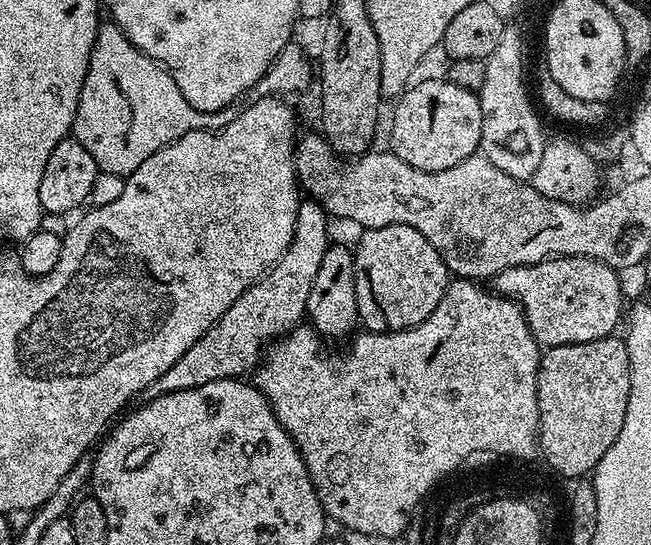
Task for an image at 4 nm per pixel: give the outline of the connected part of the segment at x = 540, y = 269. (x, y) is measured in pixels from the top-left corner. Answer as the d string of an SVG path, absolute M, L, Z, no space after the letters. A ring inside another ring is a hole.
M556 256L553 260L502 270L491 277L490 284L499 295L520 306L534 338L549 349L605 340L617 331L624 312L620 276L617 269L591 256Z

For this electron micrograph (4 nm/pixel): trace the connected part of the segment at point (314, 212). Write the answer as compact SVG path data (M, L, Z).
M311 203L300 205L294 222L294 238L290 246L286 246L286 254L278 258L276 265L261 280L251 284L238 302L234 302L234 306L230 306L230 310L226 310L226 314L222 314L222 318L218 318L218 322L214 322L214 326L210 326L210 330L206 330L206 334L202 334L202 338L198 338L198 342L194 342L194 346L190 346L190 350L186 350L166 374L162 374L162 378L154 378L154 382L146 386L142 393L145 401L158 398L164 392L206 386L206 382L247 377L257 367L262 345L291 332L305 319L310 286L314 286L318 266L322 266L322 257L330 243L329 213L319 203Z

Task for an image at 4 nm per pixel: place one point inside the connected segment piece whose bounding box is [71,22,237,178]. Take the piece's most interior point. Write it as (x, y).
(129, 106)

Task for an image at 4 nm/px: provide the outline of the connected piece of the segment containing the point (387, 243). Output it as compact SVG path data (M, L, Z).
M391 224L381 228L365 228L359 233L360 241L354 244L356 261L356 315L359 323L369 332L401 332L418 326L434 314L442 294L450 283L450 273L442 254L414 226Z

